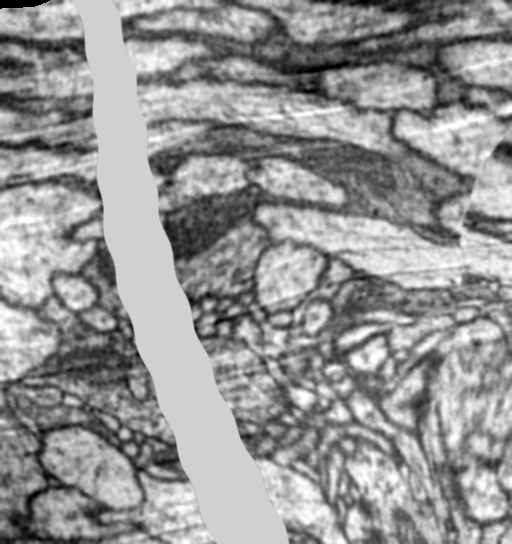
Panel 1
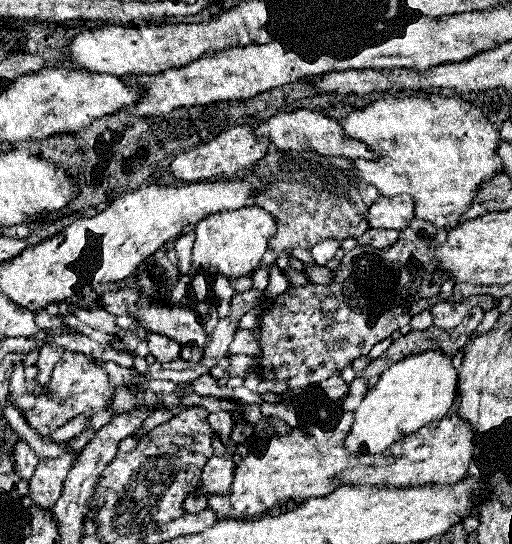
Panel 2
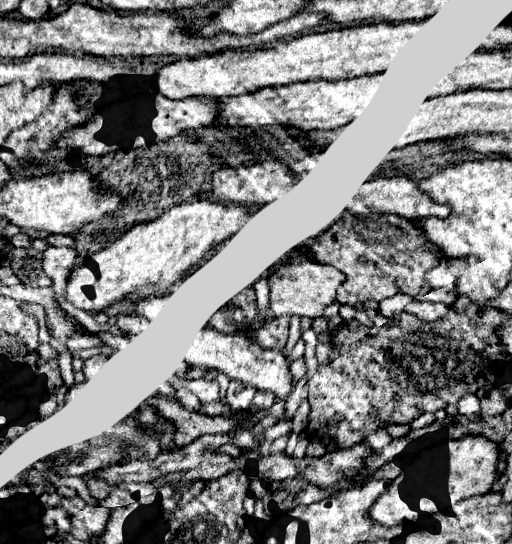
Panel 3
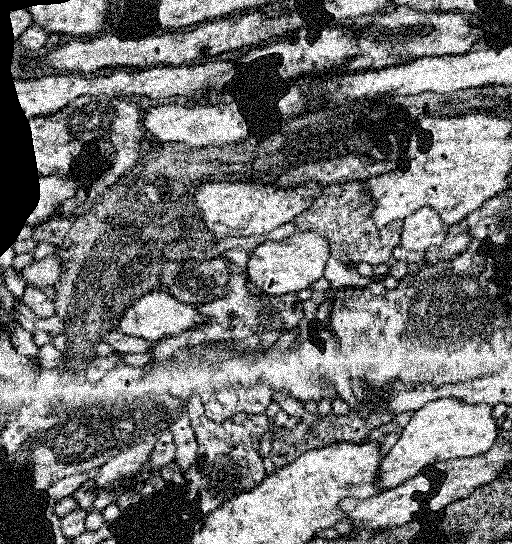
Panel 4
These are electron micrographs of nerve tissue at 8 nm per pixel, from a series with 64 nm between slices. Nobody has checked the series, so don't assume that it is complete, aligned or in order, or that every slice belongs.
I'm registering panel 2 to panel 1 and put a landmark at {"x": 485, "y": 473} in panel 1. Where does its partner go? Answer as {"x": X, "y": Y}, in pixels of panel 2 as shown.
{"x": 49, "y": 461}

